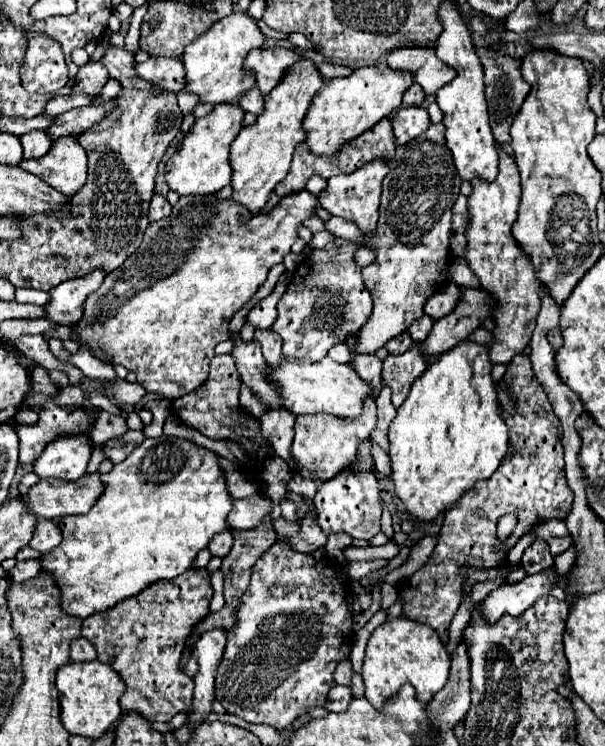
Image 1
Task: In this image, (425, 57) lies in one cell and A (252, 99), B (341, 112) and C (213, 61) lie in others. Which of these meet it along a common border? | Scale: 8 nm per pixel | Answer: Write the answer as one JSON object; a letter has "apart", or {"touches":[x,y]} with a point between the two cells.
{"A":"apart","B":{"touches":[400,71]},"C":"apart"}

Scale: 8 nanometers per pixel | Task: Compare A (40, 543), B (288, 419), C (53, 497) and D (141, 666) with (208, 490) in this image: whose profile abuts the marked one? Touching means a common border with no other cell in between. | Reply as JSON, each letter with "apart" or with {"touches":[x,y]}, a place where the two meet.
{"A":{"touches":[60,541]},"B":"apart","C":{"touches":[93,504]},"D":{"touches":[137,594]}}

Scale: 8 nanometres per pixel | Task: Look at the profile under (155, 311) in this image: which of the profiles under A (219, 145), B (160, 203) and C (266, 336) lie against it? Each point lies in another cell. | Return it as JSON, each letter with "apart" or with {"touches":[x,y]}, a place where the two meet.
{"A":{"touches":[197,194]},"B":{"touches":[164,217]},"C":"apart"}

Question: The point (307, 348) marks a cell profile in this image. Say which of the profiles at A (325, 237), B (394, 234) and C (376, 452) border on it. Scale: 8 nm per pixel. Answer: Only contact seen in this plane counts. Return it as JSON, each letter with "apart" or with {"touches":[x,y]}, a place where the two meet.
{"A":{"touches":[325,246]},"B":{"touches":[370,296]},"C":"apart"}

